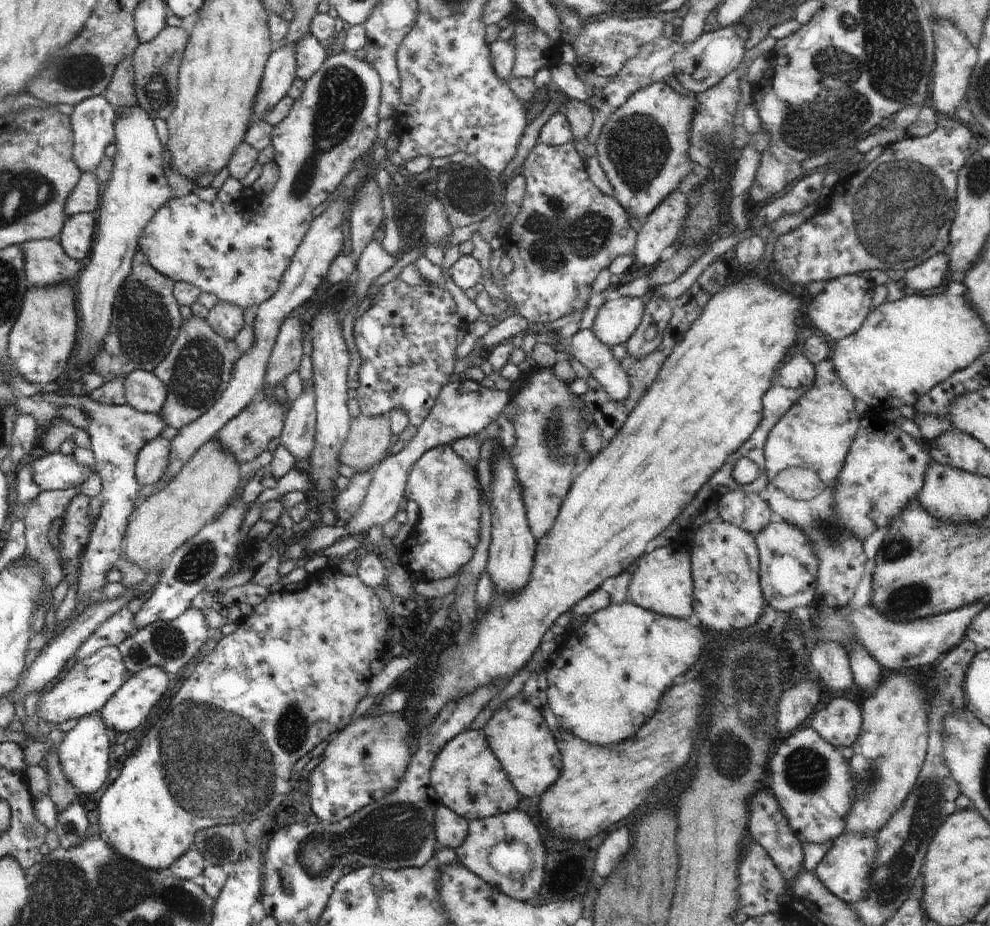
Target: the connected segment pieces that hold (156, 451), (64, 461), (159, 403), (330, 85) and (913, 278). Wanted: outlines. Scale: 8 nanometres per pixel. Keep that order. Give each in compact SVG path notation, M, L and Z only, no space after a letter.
M158 436L145 444L135 462L136 482L140 487L156 484L165 475L170 458L170 441Z
M59 450L29 463L32 480L43 491L75 488L92 476L87 466L76 464L72 455L64 455Z
M133 370L125 376L123 385L126 402L134 410L160 414L168 394L164 382L154 372Z
M345 50L339 54L327 57L322 63L322 66L305 81L302 94L298 97L298 100L294 101L290 114L282 122L273 126L271 144L275 150L274 161L279 168L279 178L276 180L276 184L272 186L272 190L267 194L255 193L251 197L240 198L238 201L232 202L232 204L224 204L218 198L212 202L203 201L192 192L188 195L170 199L162 208L158 209L158 212L154 213L150 222L144 227L140 238L138 238L139 252L147 256L152 268L155 268L160 274L164 274L164 276L172 279L175 283L188 282L188 284L196 286L200 292L212 294L218 300L228 302L228 304L232 304L232 306L236 306L240 310L246 310L246 308L252 308L252 306L260 306L264 300L268 300L276 292L284 271L288 268L296 249L300 246L300 243L304 240L310 228L312 219L314 218L314 214L312 214L314 208L320 206L322 202L326 202L330 198L330 194L336 190L342 180L354 170L354 162L368 155L374 148L379 123L378 108L380 96L380 76L378 76L378 72L368 62L356 58L354 53Z
M938 253L928 258L906 271L906 274L901 277L901 285L907 285L918 292L924 290L934 290L936 286L944 284L946 278L946 270L948 270L948 253Z

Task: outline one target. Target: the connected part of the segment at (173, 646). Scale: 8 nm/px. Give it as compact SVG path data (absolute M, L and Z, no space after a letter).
M190 607L174 620L152 622L123 640L117 647L120 649L128 676L138 674L144 668L157 666L173 677L182 666L192 663L199 654L199 647L208 640L208 630L211 629L204 615L204 609Z

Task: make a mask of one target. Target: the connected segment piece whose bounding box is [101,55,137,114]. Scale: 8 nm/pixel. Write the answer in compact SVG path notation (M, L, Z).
M132 55L122 58L116 64L116 70L110 80L110 84L101 94L102 98L108 100L108 104L113 106L114 112L120 114L128 106L136 106L136 93L134 84L134 66L132 66Z

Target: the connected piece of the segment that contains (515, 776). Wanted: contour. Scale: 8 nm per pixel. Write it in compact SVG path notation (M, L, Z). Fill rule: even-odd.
M520 692L499 704L483 731L492 754L500 761L508 780L511 780L521 798L528 799L543 795L556 780L559 780L562 759L553 732L548 728L541 709L534 708L524 700L526 698Z

